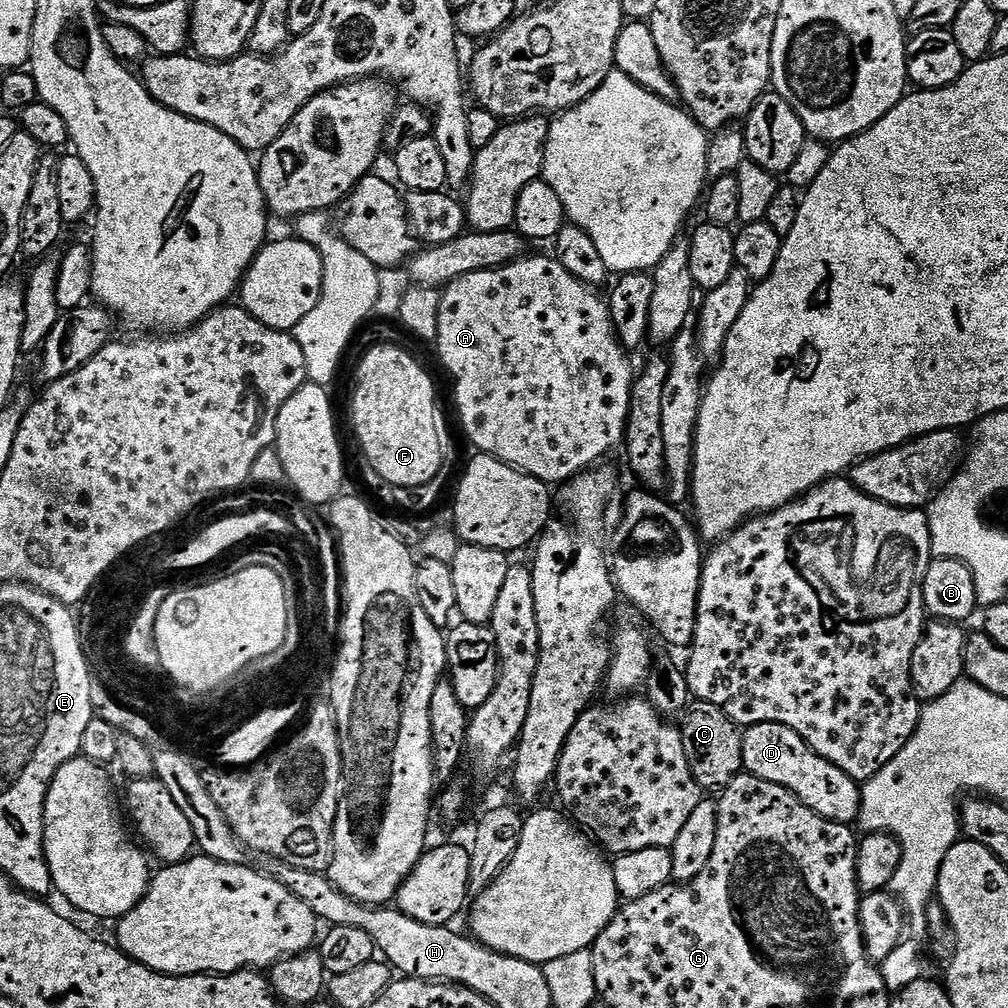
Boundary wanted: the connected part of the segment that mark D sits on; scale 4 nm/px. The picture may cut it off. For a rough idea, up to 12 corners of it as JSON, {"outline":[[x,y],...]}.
{"outline":[[781,724],[743,729],[743,771],[851,825],[861,785]]}

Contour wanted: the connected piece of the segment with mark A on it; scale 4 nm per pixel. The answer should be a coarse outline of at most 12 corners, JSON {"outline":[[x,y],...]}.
{"outline":[[551,255],[443,289],[477,453],[549,486],[624,444],[634,368]]}

